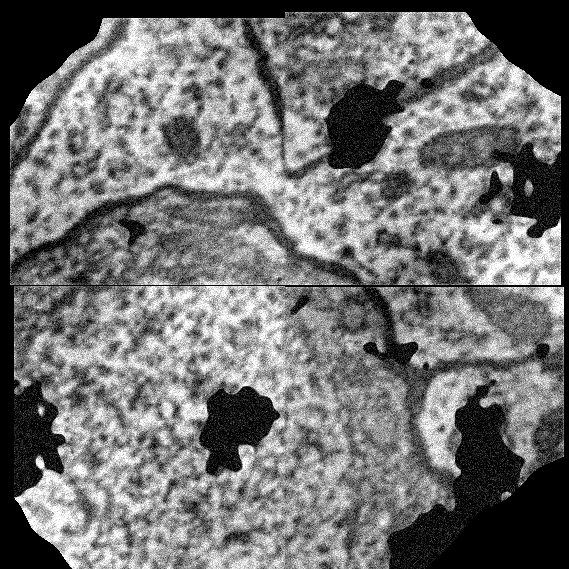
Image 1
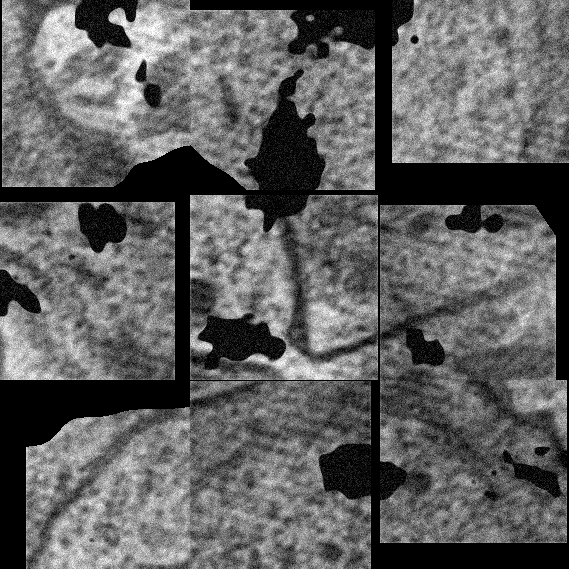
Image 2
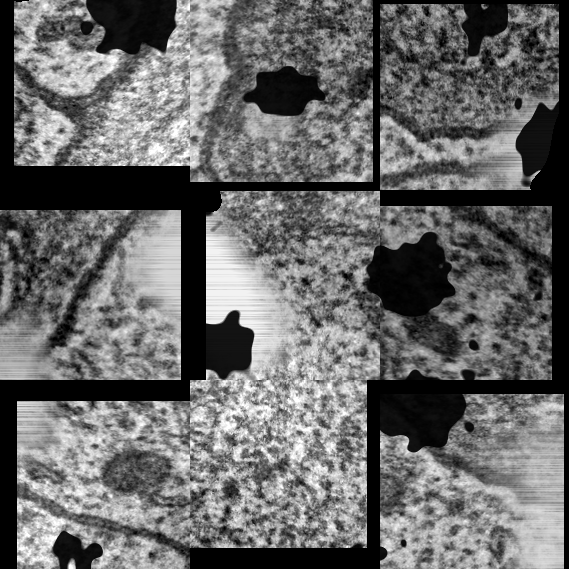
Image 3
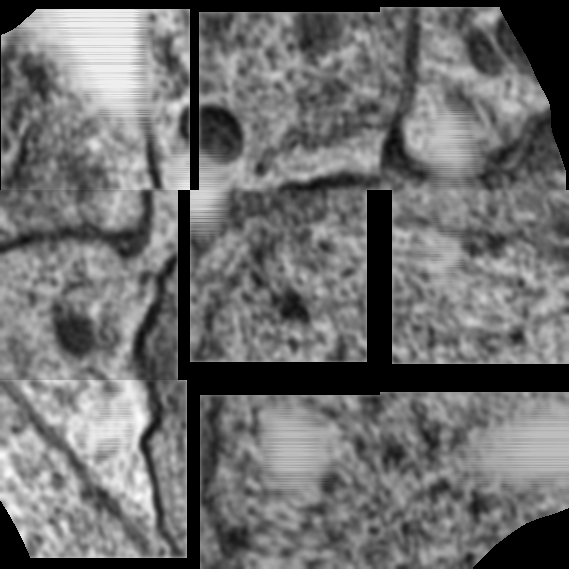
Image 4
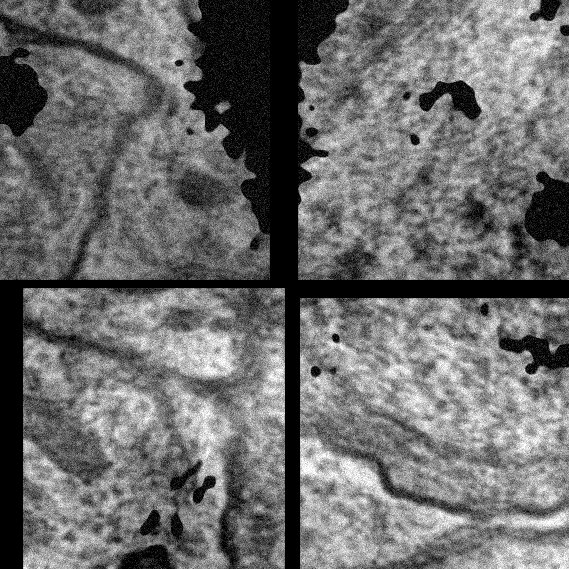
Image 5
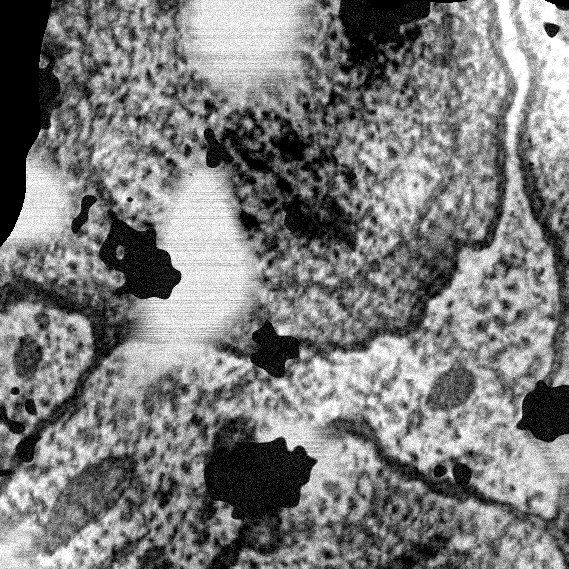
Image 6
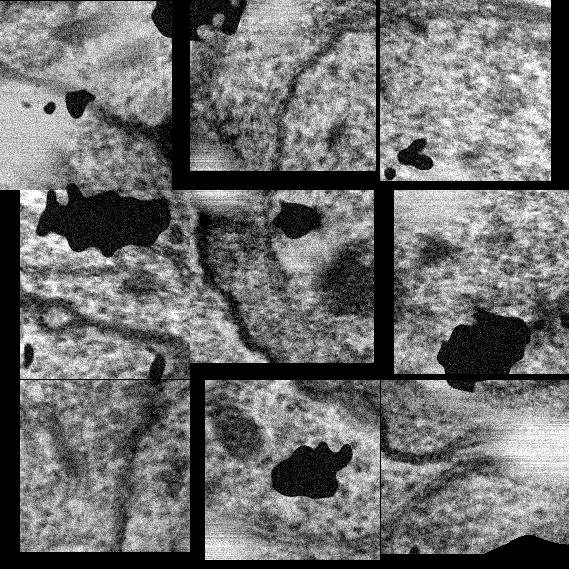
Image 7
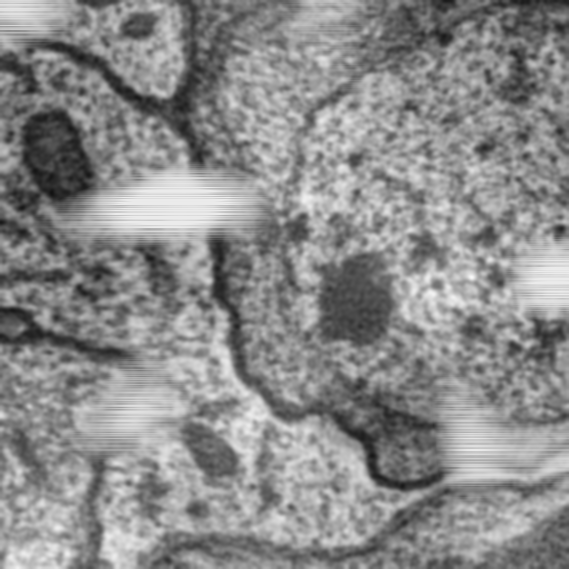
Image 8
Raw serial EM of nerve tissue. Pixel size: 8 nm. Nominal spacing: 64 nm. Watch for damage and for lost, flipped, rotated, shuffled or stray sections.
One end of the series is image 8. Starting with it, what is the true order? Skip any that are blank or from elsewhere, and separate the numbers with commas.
8, 7, 6, 5, 4, 3, 2, 1

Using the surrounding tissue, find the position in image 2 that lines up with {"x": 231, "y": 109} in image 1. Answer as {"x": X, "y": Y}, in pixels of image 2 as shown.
{"x": 244, "y": 279}

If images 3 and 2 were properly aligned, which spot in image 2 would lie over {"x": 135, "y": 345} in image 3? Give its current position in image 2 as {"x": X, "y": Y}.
{"x": 223, "y": 230}

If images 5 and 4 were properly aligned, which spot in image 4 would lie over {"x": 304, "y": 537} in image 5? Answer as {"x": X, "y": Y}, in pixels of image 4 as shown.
{"x": 61, "y": 387}

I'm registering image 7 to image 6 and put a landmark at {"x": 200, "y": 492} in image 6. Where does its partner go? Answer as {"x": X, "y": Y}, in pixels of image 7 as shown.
{"x": 85, "y": 267}

